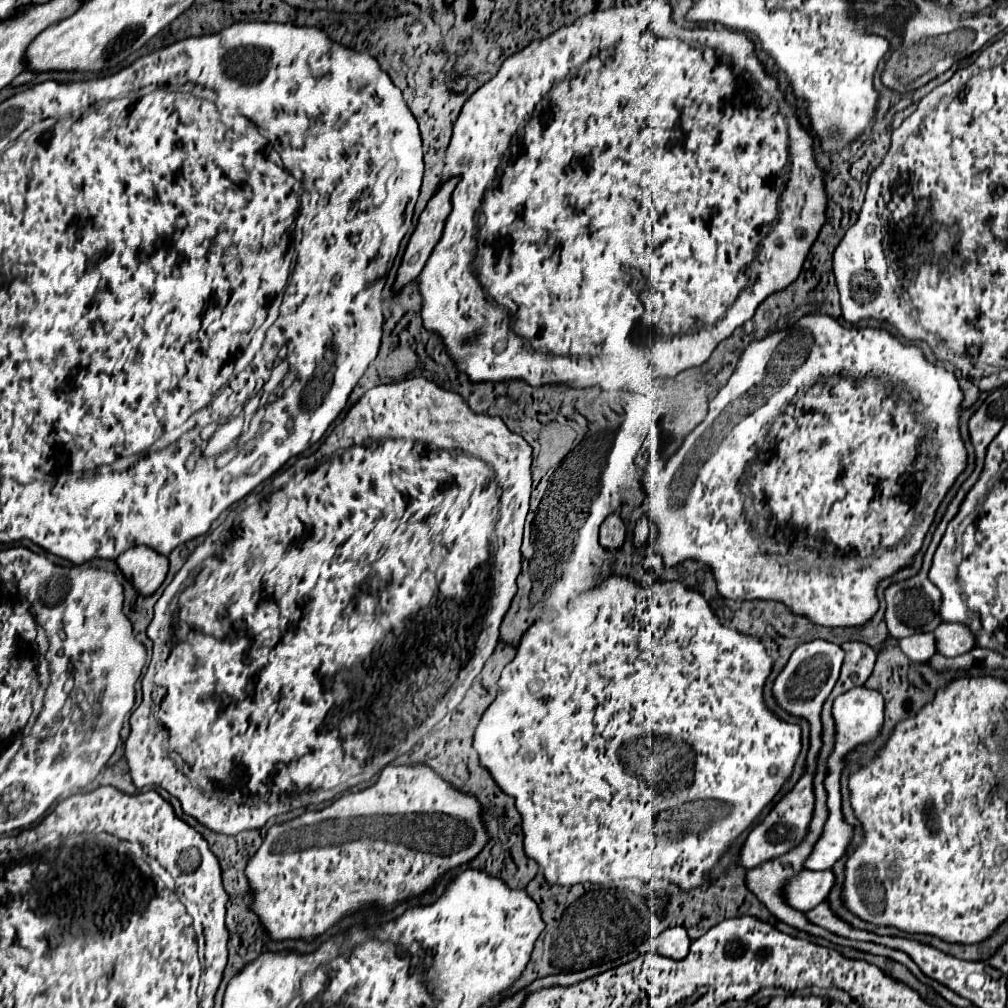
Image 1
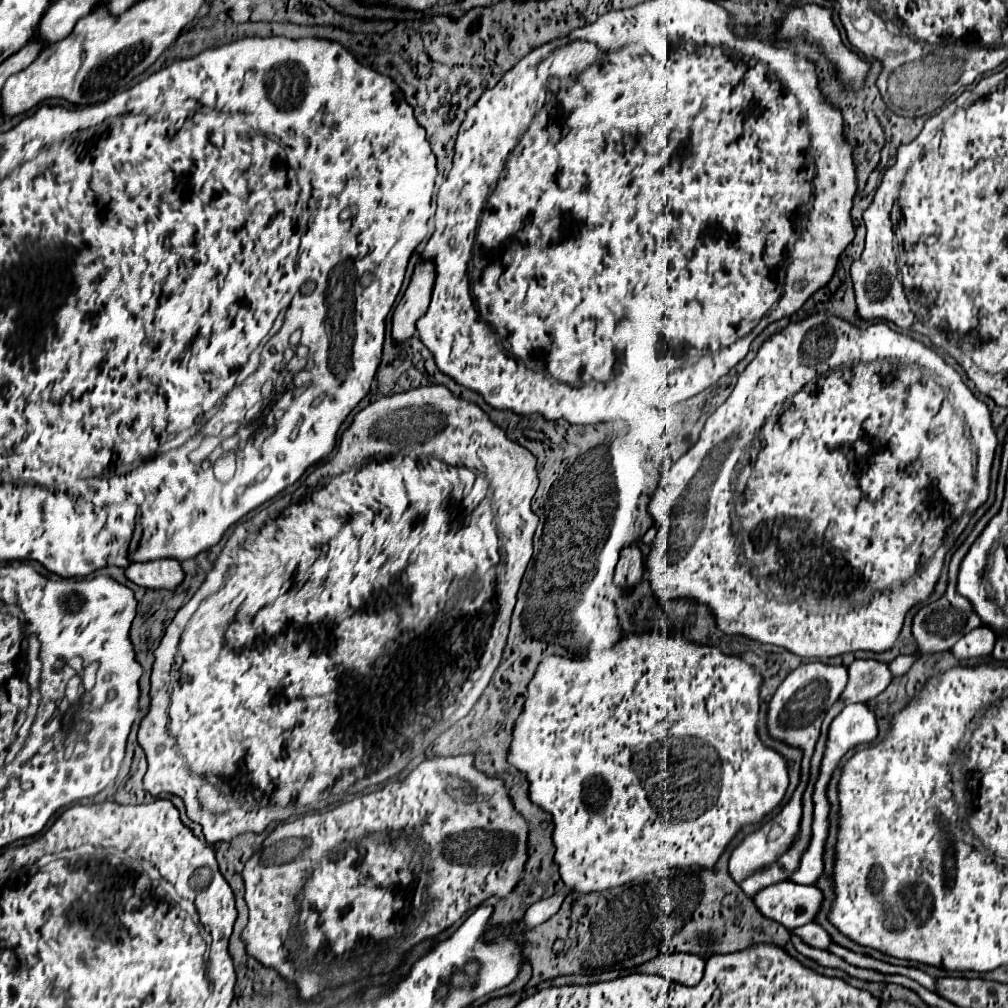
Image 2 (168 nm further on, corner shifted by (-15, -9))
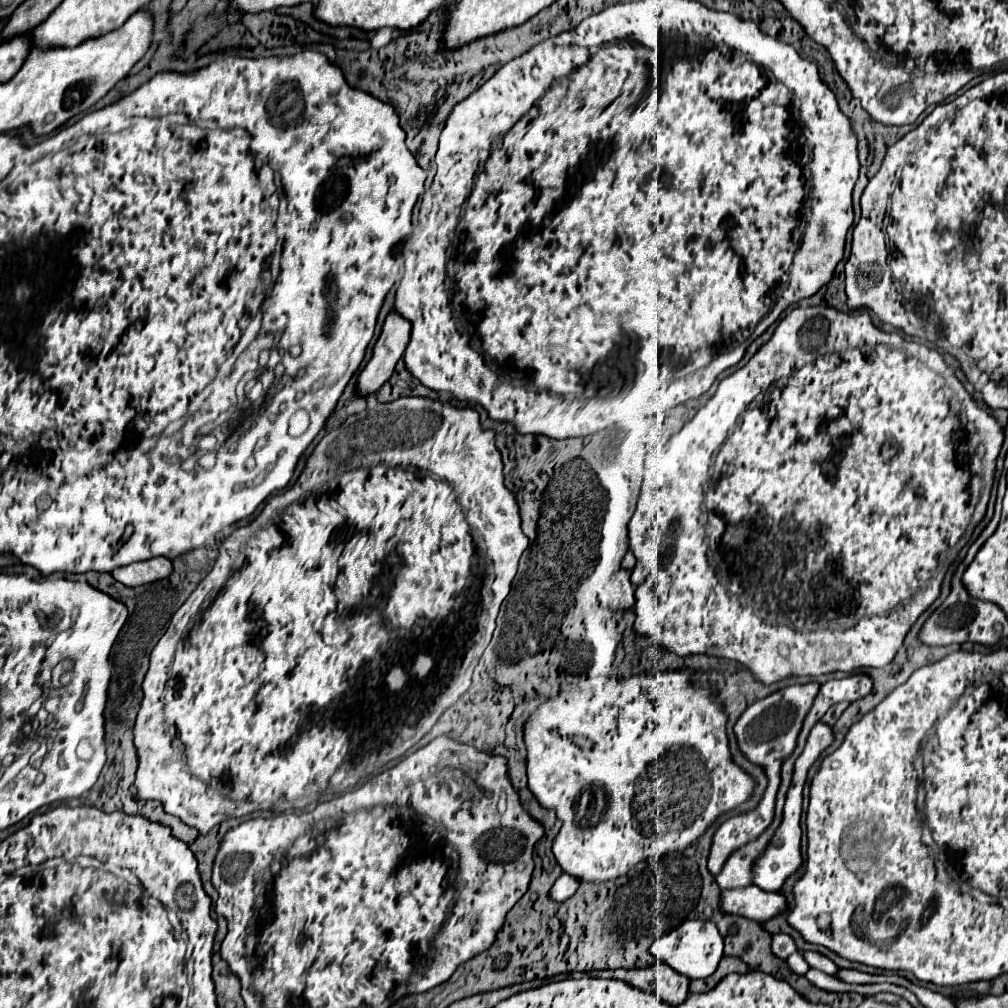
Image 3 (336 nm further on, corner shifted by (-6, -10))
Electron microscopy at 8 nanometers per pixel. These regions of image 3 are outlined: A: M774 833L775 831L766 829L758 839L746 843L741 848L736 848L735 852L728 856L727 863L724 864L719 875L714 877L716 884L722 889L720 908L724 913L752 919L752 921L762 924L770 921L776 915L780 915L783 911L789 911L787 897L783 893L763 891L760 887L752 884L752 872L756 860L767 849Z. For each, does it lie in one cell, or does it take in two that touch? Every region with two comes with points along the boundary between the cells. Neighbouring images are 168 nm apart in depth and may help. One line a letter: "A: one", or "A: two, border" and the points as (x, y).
A: two, border (751, 884), (736, 888), (722, 891)

